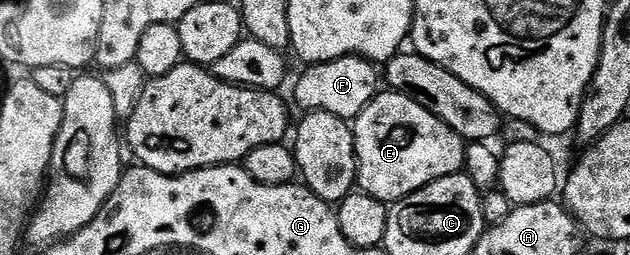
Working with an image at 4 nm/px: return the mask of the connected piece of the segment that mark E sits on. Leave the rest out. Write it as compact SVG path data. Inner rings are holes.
M379 92L352 128L358 156L357 188L377 201L399 201L444 175L463 172L467 142L420 103L399 93Z

